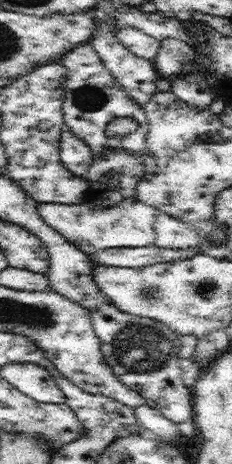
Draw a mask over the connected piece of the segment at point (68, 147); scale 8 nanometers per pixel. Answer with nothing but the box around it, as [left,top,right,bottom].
[62,128,94,178]

